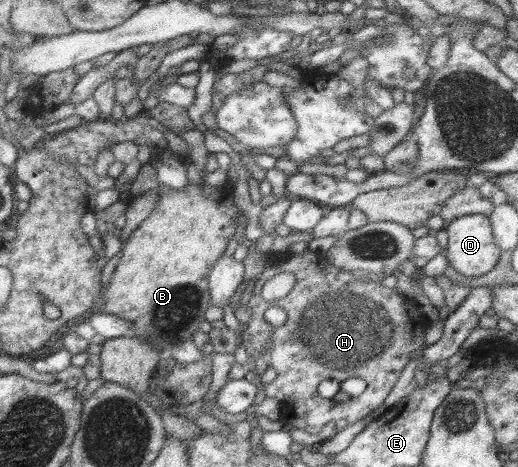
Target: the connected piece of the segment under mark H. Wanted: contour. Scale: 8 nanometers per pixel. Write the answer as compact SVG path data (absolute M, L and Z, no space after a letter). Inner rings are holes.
M307 248L304 252L300 254L292 254L292 253L285 253L283 254L282 258L278 258L276 262L273 262L270 267L266 268L264 272L259 276L259 281L255 284L254 288L251 288L250 294L246 297L244 303L245 307L252 311L252 318L249 320L248 325L246 328L246 335L254 337L254 341L256 341L256 348L252 348L252 352L261 352L265 347L267 342L272 342L274 345L274 349L270 352L269 360L270 365L275 369L277 372L277 376L275 380L272 380L269 385L265 385L268 387L266 391L267 398L274 398L274 400L278 400L278 402L282 402L282 406L286 406L286 412L290 412L290 414L282 414L281 420L285 423L286 426L291 428L303 428L310 434L320 434L322 432L322 428L324 428L325 424L328 424L331 420L335 422L335 430L336 432L340 432L344 430L348 425L357 423L358 421L362 421L364 418L368 417L373 410L376 410L378 406L382 405L384 399L389 396L389 393L394 388L397 381L402 377L402 375L408 373L409 369L411 368L411 363L408 360L408 357L411 352L415 350L424 348L425 344L423 341L424 332L428 330L428 323L425 315L421 312L420 306L418 306L417 301L414 297L406 297L403 298L396 292L395 289L390 289L387 287L382 286L381 278L377 274L372 274L370 272L364 272L361 270L352 270L350 272L344 270L344 272L340 272L338 268L328 264L326 262L326 258L320 251L312 251ZM282 272L292 272L294 276L296 276L296 285L294 285L294 289L290 291L290 293L280 300L275 300L274 302L268 302L261 298L261 291L263 290L263 285L270 280L270 278L274 278L276 274L282 274ZM271 307L279 307L280 309L284 310L287 314L287 321L281 327L274 327L271 326L269 323L266 322L264 313L267 309ZM343 378L359 378L366 381L368 386L364 393L358 398L350 398L349 401L346 403L334 403L333 399L322 398L320 394L318 394L318 385L326 380L326 379L338 379L342 380Z

